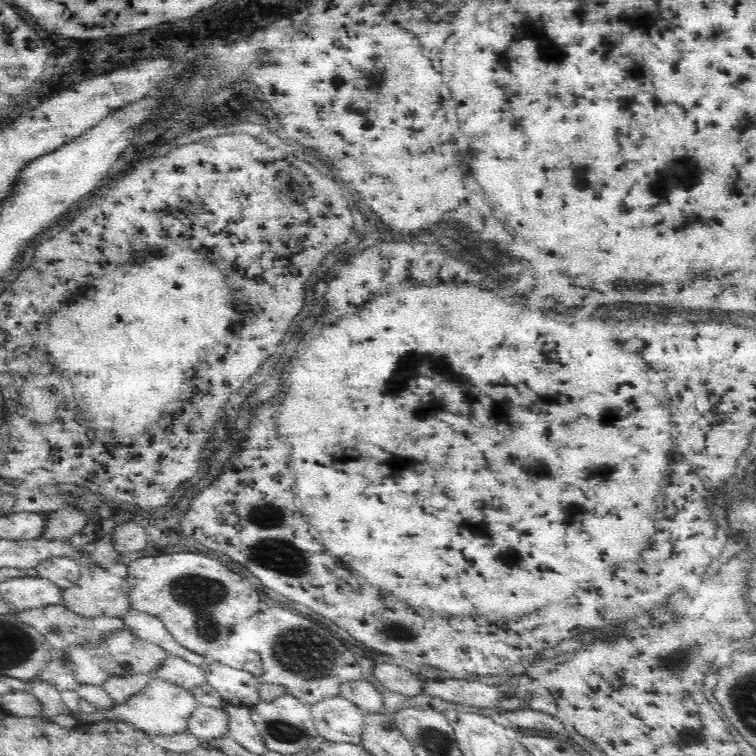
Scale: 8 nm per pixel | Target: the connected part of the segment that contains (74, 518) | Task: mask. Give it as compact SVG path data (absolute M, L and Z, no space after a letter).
M66 506L45 514L45 530L42 537L48 539L74 539L88 524L90 516L78 506Z

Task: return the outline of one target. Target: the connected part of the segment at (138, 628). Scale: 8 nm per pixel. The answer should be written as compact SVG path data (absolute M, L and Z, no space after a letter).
M131 608L129 613L123 616L123 621L126 623L126 628L132 631L132 634L142 640L155 642L162 649L167 650L169 655L183 658L196 666L204 665L207 661L205 656L182 646L176 641L158 617Z

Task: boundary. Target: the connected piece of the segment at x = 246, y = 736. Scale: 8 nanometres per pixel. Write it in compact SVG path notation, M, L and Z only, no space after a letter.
M226 704L224 709L230 715L230 722L228 722L230 736L244 748L259 755L266 754L269 750L268 745L264 743L264 739L258 733L258 727L252 719L250 708Z

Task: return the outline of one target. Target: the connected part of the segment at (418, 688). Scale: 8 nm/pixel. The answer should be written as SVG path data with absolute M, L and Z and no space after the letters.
M378 662L374 666L373 676L376 676L392 692L406 694L406 696L418 696L422 692L422 678L414 676L404 666Z

